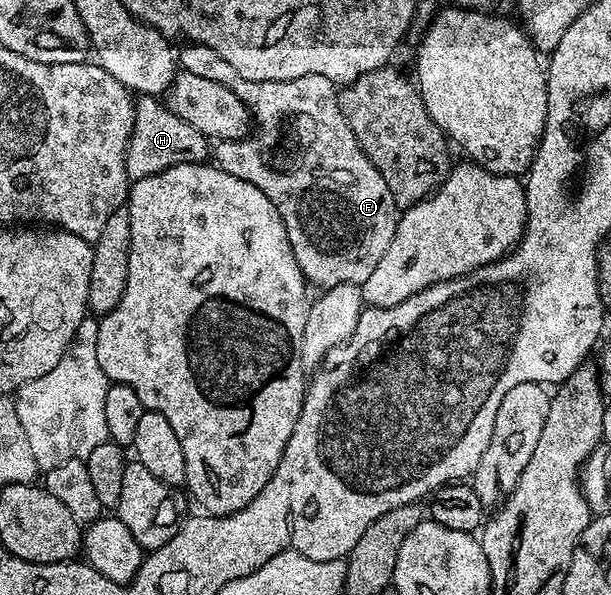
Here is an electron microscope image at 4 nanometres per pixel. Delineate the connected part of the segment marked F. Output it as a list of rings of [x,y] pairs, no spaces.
[[[185,44],[179,50],[179,66],[186,74],[207,76],[207,80],[215,80],[223,84],[223,88],[231,88],[231,92],[235,92],[235,96],[249,107],[252,121],[261,125],[248,138],[217,142],[215,162],[222,170],[231,172],[231,176],[239,176],[239,180],[255,184],[255,188],[259,188],[259,192],[279,208],[279,216],[283,216],[283,224],[287,228],[287,240],[291,240],[291,252],[295,252],[295,260],[306,283],[313,285],[314,282],[320,288],[328,288],[365,282],[391,245],[399,207],[391,196],[391,188],[387,188],[387,180],[379,176],[379,168],[375,168],[359,148],[359,140],[355,140],[355,132],[351,132],[337,103],[339,90],[334,82],[327,80],[327,76],[299,76],[282,82],[247,80],[239,76],[239,72],[219,56],[219,52],[211,52],[211,48],[196,44]]]

